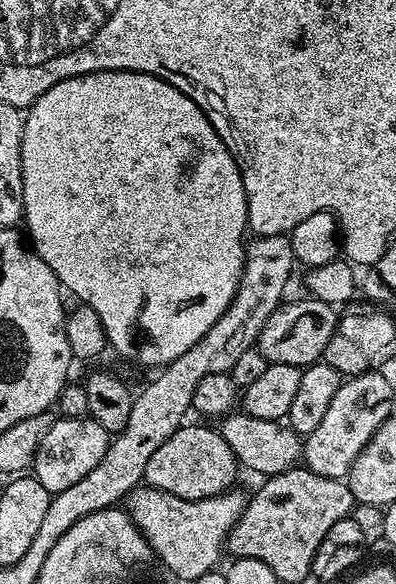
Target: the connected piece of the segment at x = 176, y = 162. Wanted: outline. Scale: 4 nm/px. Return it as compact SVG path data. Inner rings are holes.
M110 70L109 72L91 72L85 76L71 76L70 78L66 78L54 86L50 86L50 90L46 90L46 94L39 96L39 98L26 109L20 165L22 166L22 186L24 187L22 190L22 198L24 199L22 224L28 227L26 236L30 241L30 247L36 251L38 258L42 258L42 262L46 262L46 266L50 266L50 270L54 270L54 274L59 278L61 285L63 285L67 291L69 288L69 290L77 296L75 299L79 301L79 303L89 304L89 306L95 310L104 327L104 333L108 338L111 351L116 351L122 359L133 360L134 363L141 364L144 368L159 370L163 368L164 365L174 362L174 358L182 358L182 354L186 354L186 350L190 350L190 346L194 346L200 341L202 334L206 334L206 330L210 330L210 326L214 326L214 322L218 322L218 318L222 318L222 314L230 306L230 302L238 290L240 279L244 273L244 250L246 247L246 235L244 236L244 232L246 233L246 229L248 228L246 190L242 186L240 167L237 166L235 158L230 154L230 150L222 142L222 138L214 130L214 126L206 118L206 114L202 109L190 98L186 98L186 94L182 94L182 90L170 86L170 82L166 82L162 78L151 76L145 72Z

